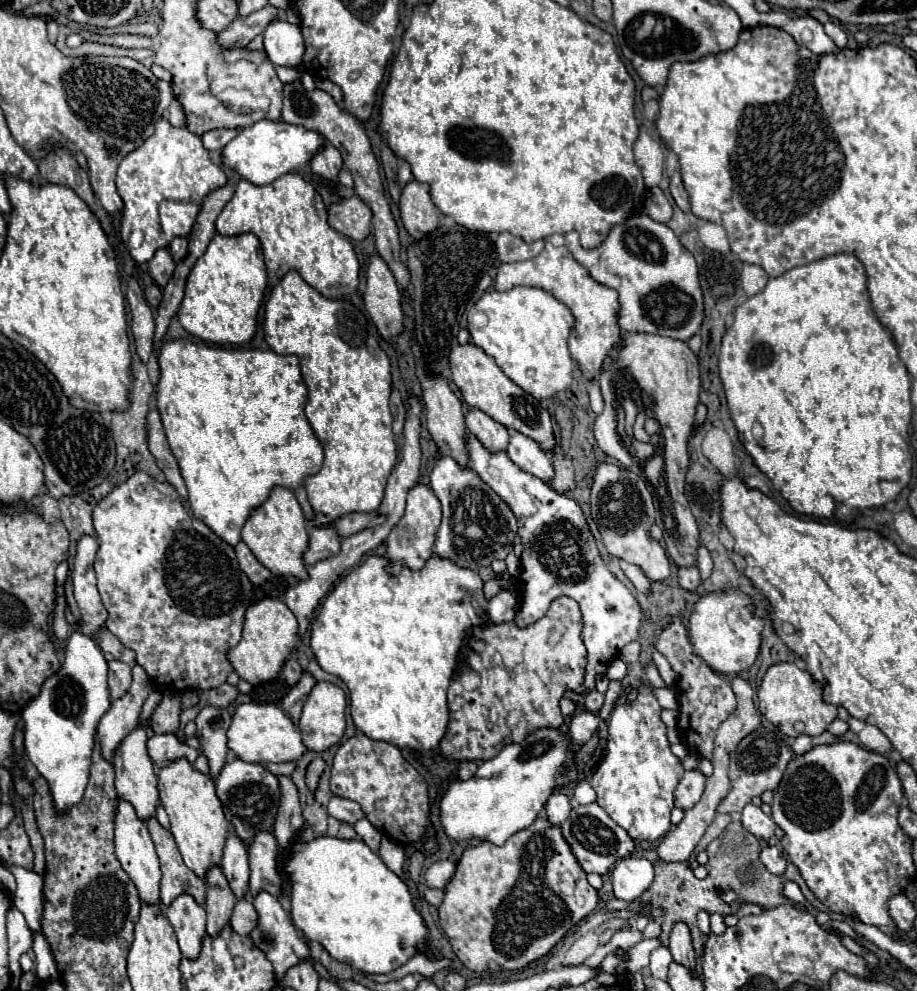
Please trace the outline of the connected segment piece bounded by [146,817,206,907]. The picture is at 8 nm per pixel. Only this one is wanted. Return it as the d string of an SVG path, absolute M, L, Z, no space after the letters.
M154 817L146 823L152 841L158 851L160 867L162 867L162 907L168 907L180 895L192 895L198 905L204 905L206 887L204 881L198 879L182 861L182 855L176 847L176 841L170 831L166 831Z

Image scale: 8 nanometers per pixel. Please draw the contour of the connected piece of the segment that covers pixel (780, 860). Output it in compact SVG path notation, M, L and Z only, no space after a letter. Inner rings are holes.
M766 845L762 851L760 851L760 861L764 863L764 867L774 873L774 875L780 875L784 873L786 869L786 857L782 853L780 847L776 845Z

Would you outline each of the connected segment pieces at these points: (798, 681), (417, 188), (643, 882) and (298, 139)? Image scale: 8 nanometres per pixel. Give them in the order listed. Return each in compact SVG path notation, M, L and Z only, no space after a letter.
M776 663L768 667L758 687L758 709L786 737L798 737L802 733L820 735L836 719L836 707L822 699L820 685L816 685L810 673L800 669L796 663Z
M410 181L402 189L400 197L400 217L410 237L416 241L432 233L438 227L440 211L430 199L430 187L418 181Z
M624 857L612 869L612 887L614 895L624 901L638 899L654 879L654 869L648 859Z
M258 121L252 127L244 127L222 151L222 165L232 169L238 177L254 183L268 185L284 173L304 171L312 153L320 151L324 145L324 137L320 133L304 129L300 125L290 125L284 121Z

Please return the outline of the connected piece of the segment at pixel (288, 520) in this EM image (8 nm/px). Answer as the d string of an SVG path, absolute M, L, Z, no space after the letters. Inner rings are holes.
M274 487L268 501L252 511L250 519L242 529L242 541L252 549L254 557L268 567L274 575L294 575L298 579L306 579L306 563L304 553L308 549L308 531L304 513L290 489Z

